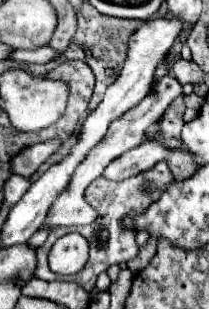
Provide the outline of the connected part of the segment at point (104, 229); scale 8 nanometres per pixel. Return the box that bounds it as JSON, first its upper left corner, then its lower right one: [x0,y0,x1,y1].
[34,160,174,290]

